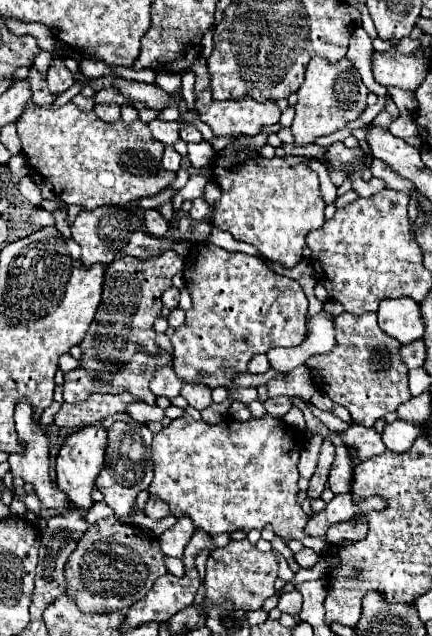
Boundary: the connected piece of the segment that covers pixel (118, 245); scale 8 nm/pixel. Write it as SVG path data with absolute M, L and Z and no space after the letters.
M133 204L125 206L99 206L97 210L81 210L75 222L71 224L71 234L73 240L81 246L81 264L85 268L95 266L95 264L111 264L115 258L123 256L135 256L135 258L149 258L159 254L161 250L175 250L177 254L187 254L185 242L173 244L167 242L165 238L155 238L151 236L145 226L143 218L137 214L137 208Z

